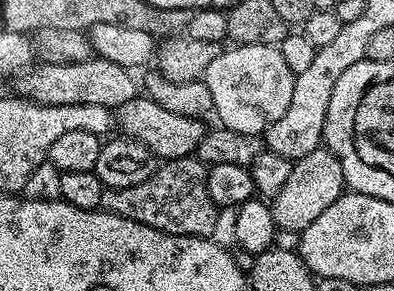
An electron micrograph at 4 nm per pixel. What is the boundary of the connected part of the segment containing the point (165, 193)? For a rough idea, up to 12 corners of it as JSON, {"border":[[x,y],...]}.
{"border":[[168,158],[133,188],[104,189],[109,214],[211,238],[221,210],[208,167]]}

